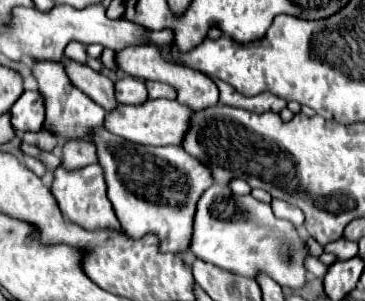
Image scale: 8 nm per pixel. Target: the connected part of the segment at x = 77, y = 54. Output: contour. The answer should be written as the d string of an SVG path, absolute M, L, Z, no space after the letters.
M72 41L68 47L66 47L66 57L70 61L76 61L76 63L86 63L88 55L86 55L86 47L82 43L76 43Z

